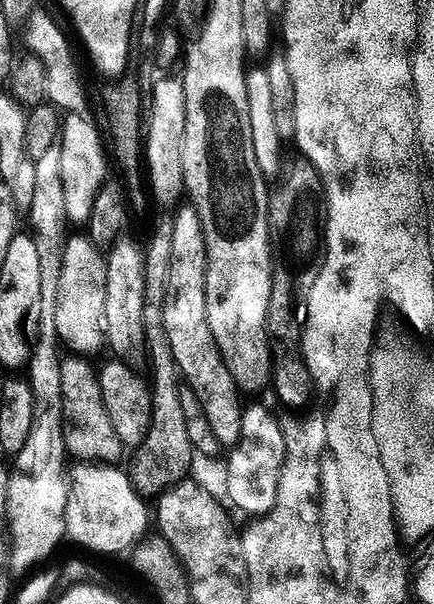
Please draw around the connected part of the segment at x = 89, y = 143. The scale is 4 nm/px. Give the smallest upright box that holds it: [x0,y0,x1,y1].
[58,112,110,226]

